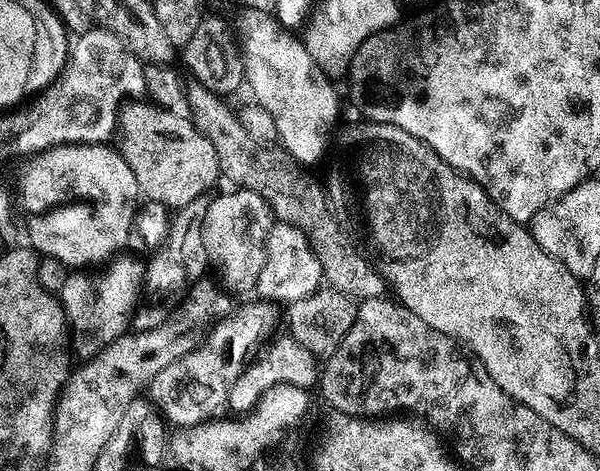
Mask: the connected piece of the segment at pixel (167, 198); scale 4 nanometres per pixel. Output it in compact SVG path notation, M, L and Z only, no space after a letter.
M129 102L118 111L116 140L116 147L122 158L127 162L127 166L131 166L131 174L135 174L138 193L145 200L154 200L170 210L180 210L188 204L198 203L202 199L200 196L221 176L219 160L215 158L215 148L211 146L211 142L207 142L207 138L188 115L169 112L152 102Z

